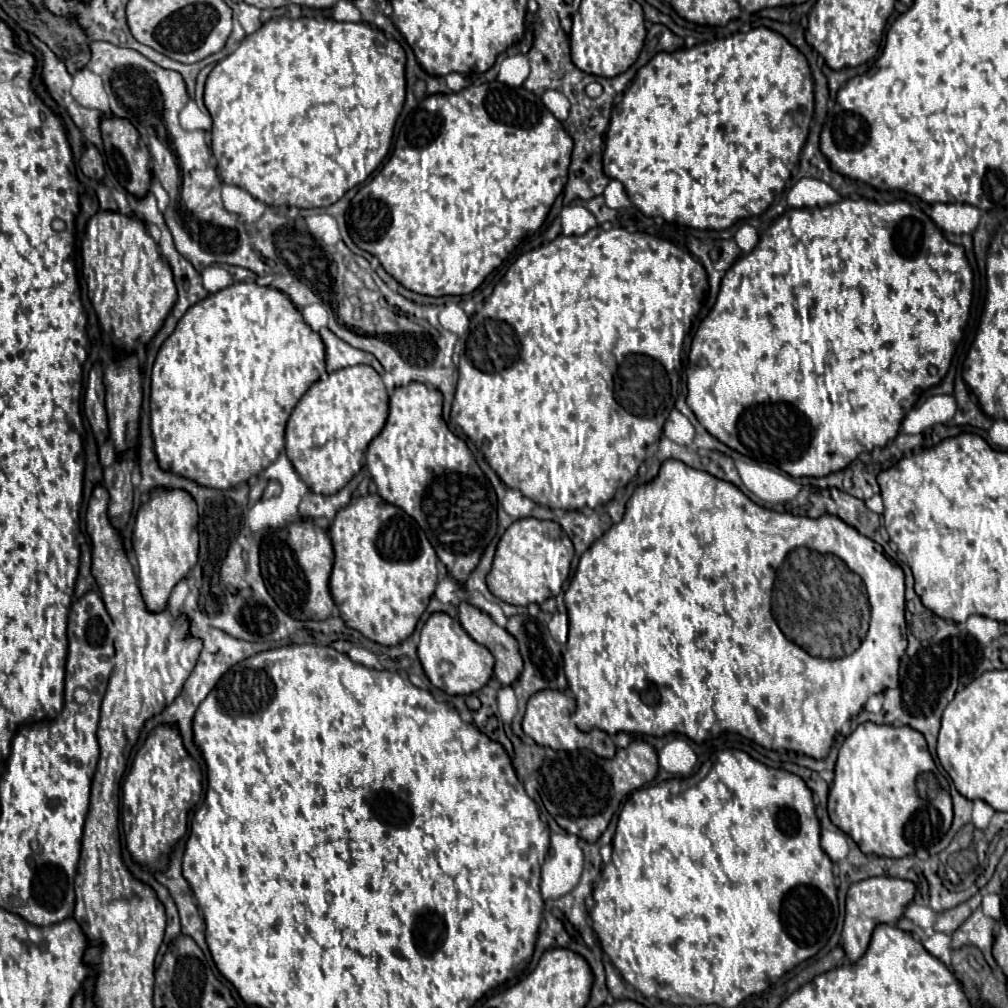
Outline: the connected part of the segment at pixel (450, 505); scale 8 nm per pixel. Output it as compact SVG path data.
M409 383L407 387L397 387L397 389L393 391L391 399L389 399L389 417L387 417L387 423L385 423L383 431L371 441L365 457L367 457L367 469L369 469L369 473L371 473L371 479L373 479L375 485L377 485L377 493L381 495L381 499L387 501L387 503L391 503L391 505L395 505L395 507L401 507L403 511L407 511L407 515L411 515L411 517L419 523L419 527L423 527L427 539L429 539L431 545L435 547L435 553L437 553L439 561L445 565L447 575L463 589L463 579L467 579L467 575L471 575L471 571L475 571L475 567L479 565L479 559L483 557L483 551L487 549L487 545L489 545L489 543L493 541L493 537L497 535L497 495L495 495L495 491L491 489L491 483L487 481L487 477L483 475L483 471L479 469L479 465L477 465L473 453L469 451L467 443L461 441L459 437L455 437L455 435L449 431L447 423L443 421L443 415L441 415L443 411L441 411L441 407L443 407L443 397L441 397L441 393L439 393L437 389L429 389L429 387L423 385L423 383Z

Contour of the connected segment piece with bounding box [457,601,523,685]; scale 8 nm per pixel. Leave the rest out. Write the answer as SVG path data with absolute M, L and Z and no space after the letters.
M461 601L457 609L459 609L459 623L463 625L463 629L479 645L487 647L495 657L495 679L501 685L511 685L523 669L523 659L519 655L517 641L503 627L495 625L493 619L475 605Z

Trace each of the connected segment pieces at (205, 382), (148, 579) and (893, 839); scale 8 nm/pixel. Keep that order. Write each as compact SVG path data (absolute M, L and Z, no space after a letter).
M233 283L217 293L211 293L203 301L195 303L189 307L189 311L183 315L183 319L177 323L177 329L173 335L163 343L159 349L159 355L153 365L153 375L151 375L151 431L153 431L153 443L155 443L155 455L159 459L159 467L163 471L171 471L173 475L191 479L199 483L201 487L211 487L211 489L231 489L237 487L239 483L247 483L251 477L257 477L259 471L269 467L279 453L285 449L285 425L299 403L299 399L307 393L307 389L320 379L320 370L326 370L325 345L301 317L297 307L291 303L291 299L273 289L273 287L261 287L257 283Z
M157 489L149 503L141 505L133 531L133 553L137 559L137 577L143 601L151 613L161 613L171 597L173 587L183 581L197 563L199 535L197 535L197 505L185 491Z
M863 723L839 749L827 813L831 823L845 831L865 855L875 853L879 857L907 857L921 847L927 849L935 845L949 831L953 821L953 803L949 795L949 781L941 775L931 759L921 733L913 731L911 727Z

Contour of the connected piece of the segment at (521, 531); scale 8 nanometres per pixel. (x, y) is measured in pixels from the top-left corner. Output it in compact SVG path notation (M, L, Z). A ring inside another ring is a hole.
M533 517L519 519L505 531L497 545L493 569L487 575L489 591L509 605L527 607L529 603L543 603L561 593L563 583L569 577L571 559L573 543L559 523Z

